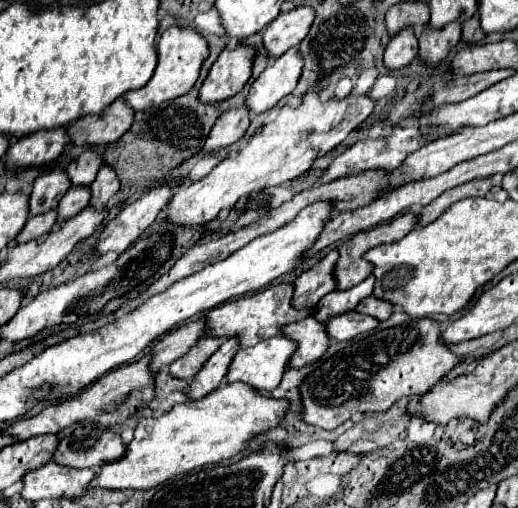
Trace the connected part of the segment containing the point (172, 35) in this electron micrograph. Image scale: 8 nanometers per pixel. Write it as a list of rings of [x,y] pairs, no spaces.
[[[169,27],[159,43],[157,43],[157,67],[153,77],[149,79],[149,83],[137,91],[129,91],[129,95],[123,95],[125,103],[133,109],[133,111],[145,111],[149,107],[157,107],[157,103],[165,103],[169,99],[175,99],[179,95],[185,95],[185,91],[189,91],[189,87],[193,87],[193,83],[199,77],[199,69],[203,59],[207,57],[207,41],[193,29],[181,29],[181,27]]]

